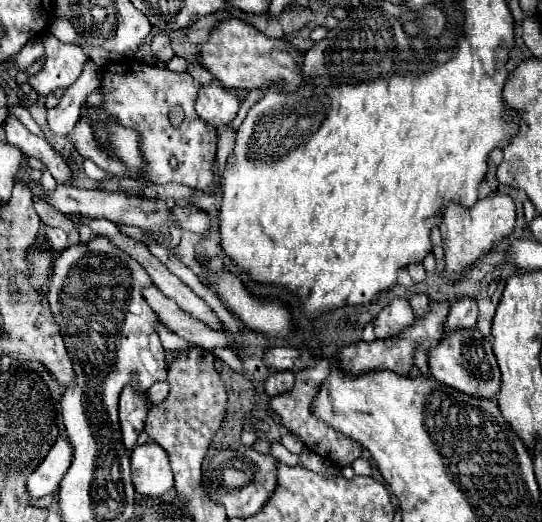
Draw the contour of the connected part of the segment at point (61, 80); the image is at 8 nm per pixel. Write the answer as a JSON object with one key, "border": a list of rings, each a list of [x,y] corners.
{"border":[[[46,35],[42,41],[46,47],[46,63],[40,73],[28,79],[28,83],[38,95],[48,95],[56,89],[70,87],[80,77],[88,55],[74,43],[60,43],[54,35]]]}

